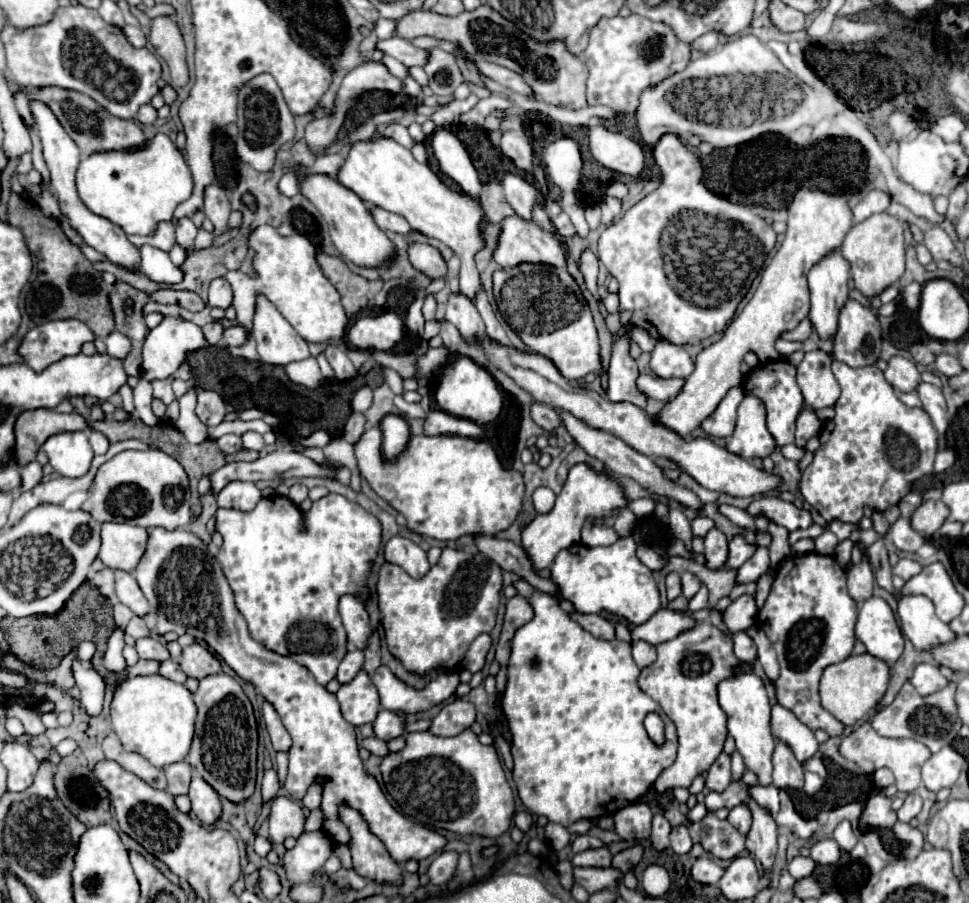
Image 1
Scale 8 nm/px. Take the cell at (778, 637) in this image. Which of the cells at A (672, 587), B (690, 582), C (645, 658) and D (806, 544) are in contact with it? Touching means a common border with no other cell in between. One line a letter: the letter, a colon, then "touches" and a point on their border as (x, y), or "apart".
A: apart
B: apart
C: apart
D: touches (803, 553)

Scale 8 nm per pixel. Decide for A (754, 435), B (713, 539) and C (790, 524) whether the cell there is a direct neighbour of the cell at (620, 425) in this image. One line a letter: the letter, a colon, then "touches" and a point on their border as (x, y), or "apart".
A: touches (737, 454)
B: apart
C: touches (764, 494)

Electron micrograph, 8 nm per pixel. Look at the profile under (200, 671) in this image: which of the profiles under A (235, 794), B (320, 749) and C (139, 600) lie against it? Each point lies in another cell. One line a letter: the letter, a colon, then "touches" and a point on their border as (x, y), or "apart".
A: touches (209, 675)
B: touches (208, 649)
C: apart

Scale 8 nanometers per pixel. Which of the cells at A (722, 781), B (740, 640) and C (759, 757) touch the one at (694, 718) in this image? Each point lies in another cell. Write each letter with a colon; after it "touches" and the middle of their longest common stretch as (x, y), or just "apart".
A: touches (713, 762)
B: touches (735, 655)
C: touches (717, 696)

